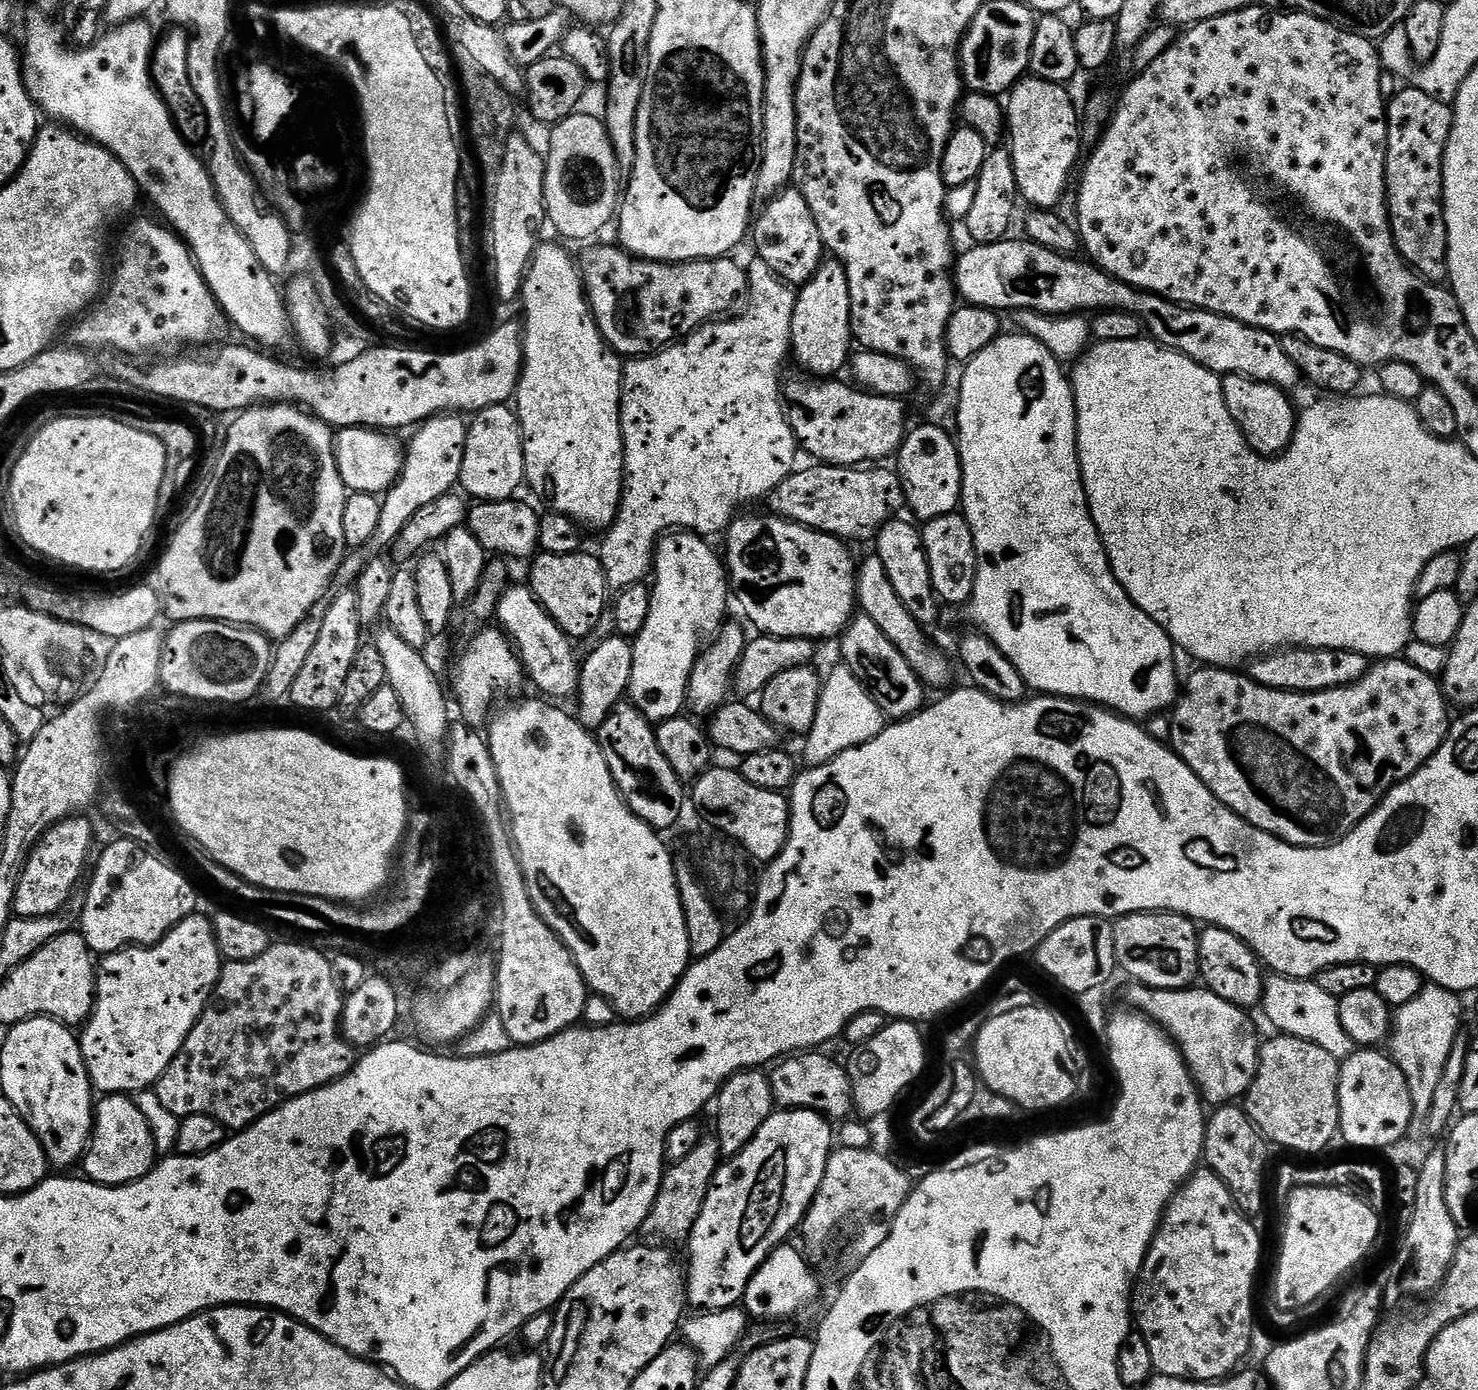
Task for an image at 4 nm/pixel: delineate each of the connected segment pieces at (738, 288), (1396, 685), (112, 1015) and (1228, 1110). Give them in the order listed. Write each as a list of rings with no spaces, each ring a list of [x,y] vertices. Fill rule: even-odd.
[[[615,243],[612,244],[600,244],[597,248],[590,249],[584,260],[582,256],[579,266],[580,275],[584,278],[584,291],[588,293],[588,304],[600,333],[612,347],[612,351],[621,358],[650,356],[653,352],[659,352],[705,324],[727,317],[733,311],[731,308],[735,304],[743,305],[749,295],[745,265],[735,264],[728,256],[720,256],[716,260],[687,260],[681,264],[663,264],[661,260],[641,260]]]
[[[1381,659],[1373,663],[1368,673],[1358,682],[1325,692],[1283,692],[1277,688],[1256,684],[1251,676],[1236,670],[1211,666],[1197,667],[1197,672],[1190,673],[1185,684],[1183,681],[1182,691],[1177,695],[1176,703],[1171,709],[1170,747],[1180,755],[1182,762],[1186,762],[1186,766],[1190,766],[1190,770],[1194,770],[1194,774],[1198,774],[1198,778],[1202,778],[1202,782],[1231,812],[1238,814],[1258,830],[1285,840],[1295,848],[1328,848],[1337,844],[1346,834],[1353,832],[1382,803],[1384,795],[1396,784],[1410,778],[1410,774],[1414,774],[1426,764],[1448,736],[1450,705],[1444,698],[1441,681],[1437,677],[1435,680],[1430,673],[1423,672],[1418,665],[1404,659]]]
[[[193,914],[182,922],[178,922],[178,926],[174,926],[174,930],[167,932],[157,944],[123,948],[121,952],[107,953],[107,955],[101,959],[104,961],[99,961],[96,969],[96,1004],[92,1007],[92,1015],[88,1017],[86,1023],[83,1025],[82,1031],[84,1031],[84,1033],[81,1031],[78,1036],[80,1049],[82,1050],[82,1058],[86,1062],[88,1077],[90,1078],[93,1089],[95,1089],[97,1093],[137,1094],[151,1089],[156,1081],[160,1079],[160,1075],[166,1070],[166,1066],[170,1066],[170,1062],[174,1062],[178,1050],[182,1050],[182,1042],[186,1042],[190,1030],[194,1030],[194,1026],[198,1022],[202,1010],[208,1005],[209,998],[212,997],[212,991],[218,982],[222,967],[222,957],[218,950],[218,942],[214,938],[214,926],[212,925],[212,921],[207,915],[205,917],[200,915],[201,914]]]
[[[1230,1103],[1211,1109],[1204,1125],[1203,1163],[1211,1172],[1218,1174],[1218,1178],[1222,1178],[1222,1182],[1226,1182],[1226,1190],[1230,1190],[1238,1210],[1249,1218],[1256,1218],[1256,1215],[1264,1208],[1264,1171],[1268,1168],[1268,1151],[1270,1151],[1268,1141],[1256,1129],[1254,1122],[1250,1119],[1248,1113],[1244,1111],[1243,1107]]]

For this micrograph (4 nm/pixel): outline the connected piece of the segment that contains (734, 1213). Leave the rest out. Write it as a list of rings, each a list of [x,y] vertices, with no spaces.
[[[809,1108],[776,1110],[740,1153],[721,1163],[712,1179],[712,1189],[706,1194],[702,1214],[698,1214],[698,1222],[694,1222],[694,1230],[686,1241],[686,1279],[691,1307],[716,1313],[724,1308],[737,1307],[744,1299],[752,1275],[774,1249],[789,1239],[788,1235],[795,1228],[797,1231],[803,1225],[804,1216],[818,1194],[818,1186],[822,1186],[828,1160],[834,1151],[831,1127],[828,1117]]]

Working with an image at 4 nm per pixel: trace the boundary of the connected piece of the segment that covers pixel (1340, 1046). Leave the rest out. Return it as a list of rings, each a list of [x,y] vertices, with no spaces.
[[[1269,975],[1264,981],[1263,1008],[1277,1033],[1314,1042],[1314,1046],[1322,1046],[1326,1054],[1341,1062],[1352,1055],[1354,1045],[1350,1034],[1342,1030],[1337,997],[1326,994],[1326,990],[1322,990],[1315,979],[1299,980],[1289,976]]]

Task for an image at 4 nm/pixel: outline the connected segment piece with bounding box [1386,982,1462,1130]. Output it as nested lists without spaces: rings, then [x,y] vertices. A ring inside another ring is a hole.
[[[1428,982],[1418,994],[1418,998],[1395,1009],[1392,1018],[1392,1031],[1386,1041],[1386,1051],[1398,1066],[1398,1070],[1406,1074],[1414,1124],[1417,1129],[1420,1127],[1420,1130],[1428,1127],[1430,1102],[1434,1102],[1434,1086],[1438,1086],[1438,1078],[1442,1078],[1442,1070],[1446,1070],[1446,1058],[1450,1058],[1450,1050],[1462,1032],[1460,1000],[1461,997],[1457,993]]]

